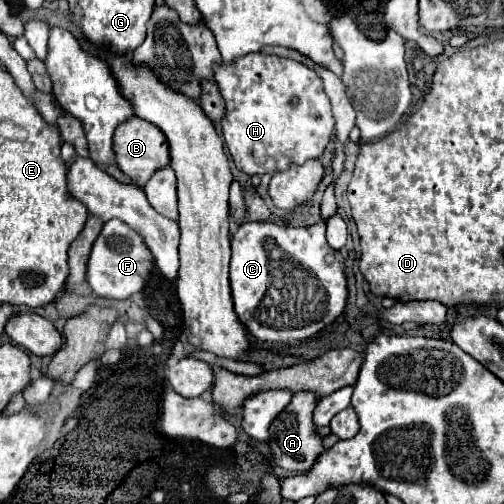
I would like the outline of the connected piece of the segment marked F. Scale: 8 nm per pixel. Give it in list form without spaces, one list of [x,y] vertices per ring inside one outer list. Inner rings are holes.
[[[110,220],[104,224],[100,236],[96,238],[96,244],[92,246],[86,278],[96,296],[126,300],[146,286],[154,266],[156,266],[156,260],[148,250],[146,242],[142,240],[142,236],[122,220]]]

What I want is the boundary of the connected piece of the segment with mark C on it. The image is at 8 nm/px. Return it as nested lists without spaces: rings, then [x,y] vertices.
[[[246,222],[232,236],[230,286],[236,316],[248,334],[264,344],[306,340],[346,310],[348,284],[344,258],[326,242],[326,222],[292,228],[272,222]]]

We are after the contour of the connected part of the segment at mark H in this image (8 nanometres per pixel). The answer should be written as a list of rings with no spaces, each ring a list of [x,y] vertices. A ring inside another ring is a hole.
[[[250,53],[232,64],[213,65],[226,114],[220,122],[236,168],[248,176],[274,174],[290,164],[318,158],[334,134],[330,100],[314,70],[290,58]]]

